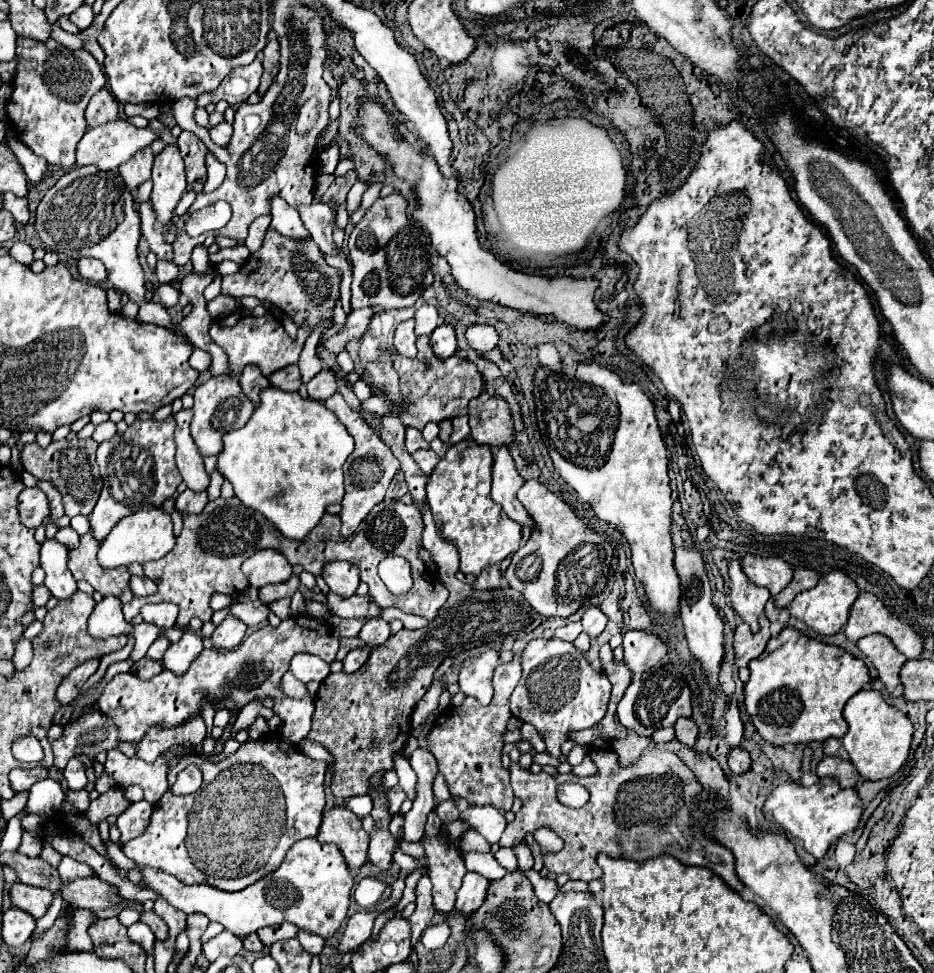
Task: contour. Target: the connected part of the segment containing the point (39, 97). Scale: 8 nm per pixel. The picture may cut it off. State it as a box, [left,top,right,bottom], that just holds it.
[7,38,107,172]

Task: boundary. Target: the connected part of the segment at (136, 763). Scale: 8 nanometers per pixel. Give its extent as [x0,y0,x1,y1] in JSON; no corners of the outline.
[105,746,193,804]

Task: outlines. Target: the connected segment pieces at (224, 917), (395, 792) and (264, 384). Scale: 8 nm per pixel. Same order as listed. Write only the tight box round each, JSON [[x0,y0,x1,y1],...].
[[139,838,354,938],[387,786,405,814],[241,366,269,406]]

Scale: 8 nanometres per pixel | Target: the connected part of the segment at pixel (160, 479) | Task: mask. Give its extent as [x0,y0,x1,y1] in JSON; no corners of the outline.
[89,420,181,540]

